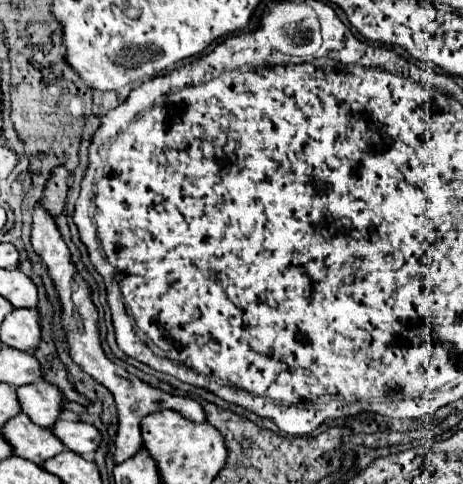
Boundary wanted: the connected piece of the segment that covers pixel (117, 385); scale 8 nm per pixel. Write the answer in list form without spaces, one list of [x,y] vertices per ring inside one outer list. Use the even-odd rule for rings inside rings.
[[[106,358],[106,366],[86,366],[86,372],[98,380],[100,384],[104,384],[116,400],[116,408],[118,408],[118,416],[120,416],[120,424],[118,424],[118,434],[116,434],[116,452],[114,452],[114,462],[124,462],[130,456],[134,456],[138,452],[138,448],[142,446],[142,430],[140,430],[140,422],[144,416],[152,414],[152,412],[160,412],[160,410],[178,410],[182,416],[190,418],[192,422],[204,422],[206,420],[206,412],[202,408],[200,402],[192,400],[192,398],[184,398],[184,396],[176,396],[176,394],[168,394],[160,388],[154,388],[146,382],[142,382],[140,378],[128,374],[122,366],[114,364],[110,358]]]

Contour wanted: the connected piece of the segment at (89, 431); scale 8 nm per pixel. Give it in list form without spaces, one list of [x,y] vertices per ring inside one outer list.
[[[58,420],[58,426],[52,426],[52,432],[66,444],[68,450],[92,458],[86,454],[94,454],[98,446],[102,444],[102,434],[98,432],[96,426],[86,424],[86,422],[64,422]]]

